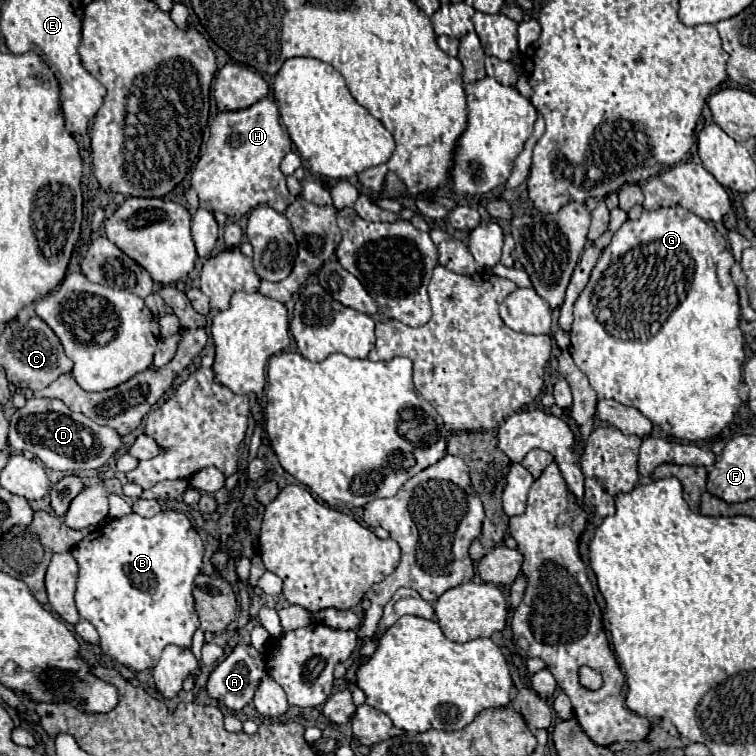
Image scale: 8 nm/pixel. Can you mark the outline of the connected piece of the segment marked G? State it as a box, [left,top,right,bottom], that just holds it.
[570,206,744,442]

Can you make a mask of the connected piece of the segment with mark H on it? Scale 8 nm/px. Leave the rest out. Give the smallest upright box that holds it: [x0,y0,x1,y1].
[192,98,292,220]

